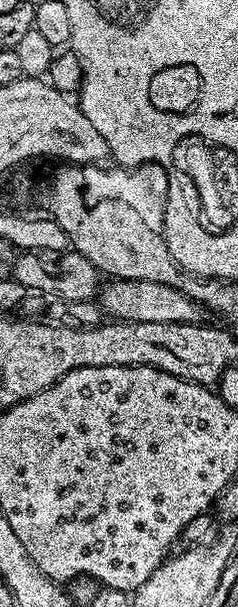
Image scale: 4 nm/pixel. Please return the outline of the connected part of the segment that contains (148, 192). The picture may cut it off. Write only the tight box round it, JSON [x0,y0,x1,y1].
[67,163,169,233]

